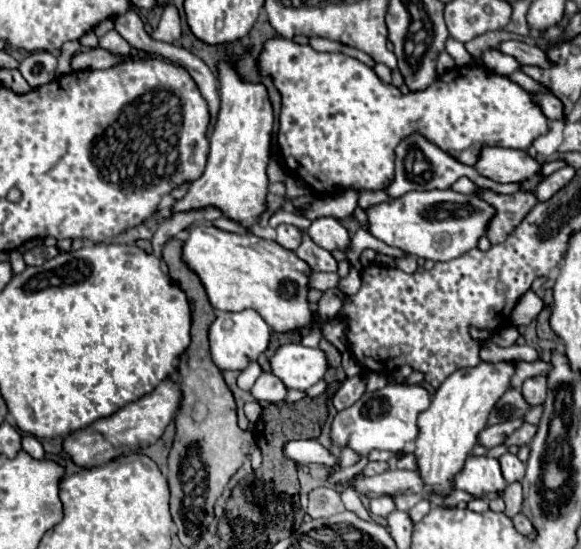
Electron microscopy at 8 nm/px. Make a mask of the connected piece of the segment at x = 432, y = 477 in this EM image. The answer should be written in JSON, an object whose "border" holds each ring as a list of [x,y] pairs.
{"border":[[[481,361],[475,367],[457,369],[435,391],[429,409],[419,415],[419,437],[415,441],[415,457],[419,473],[427,487],[447,495],[451,491],[453,477],[461,471],[467,455],[477,443],[477,433],[487,427],[487,417],[493,405],[511,389],[511,377],[517,369],[517,361]]]}

